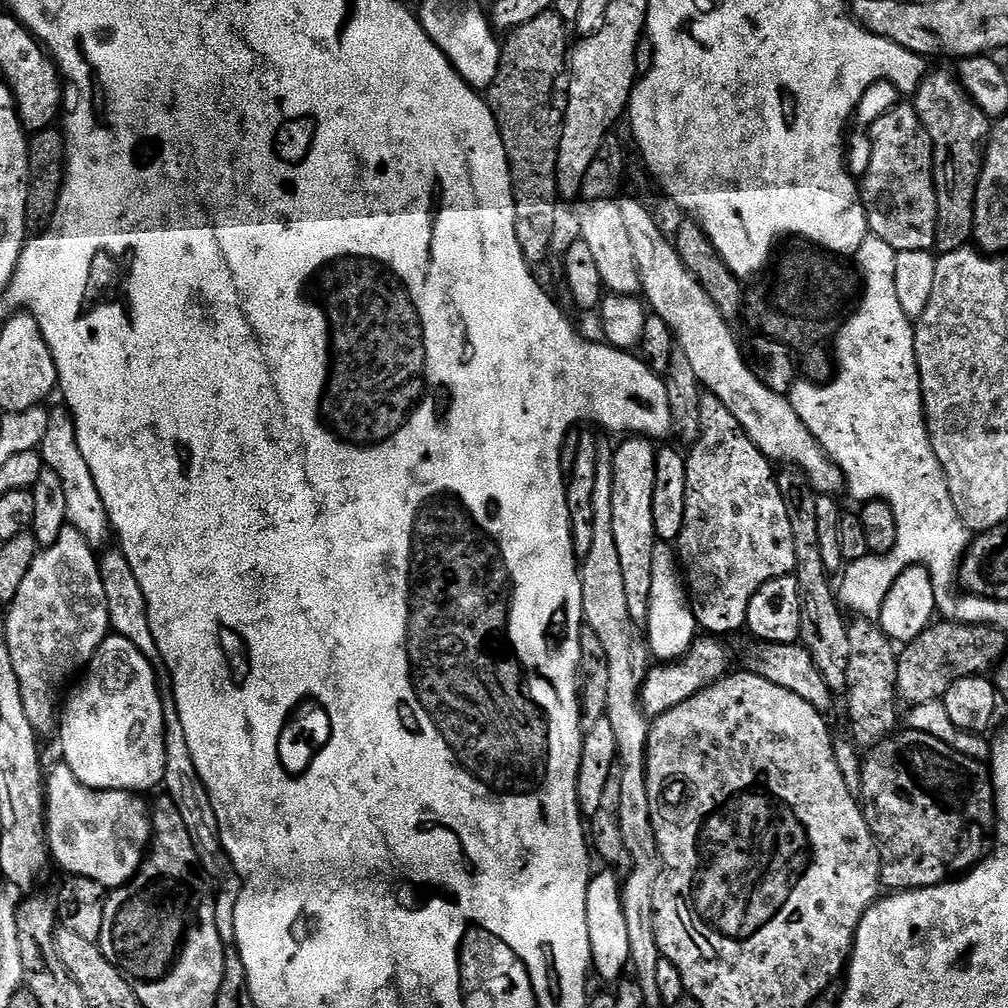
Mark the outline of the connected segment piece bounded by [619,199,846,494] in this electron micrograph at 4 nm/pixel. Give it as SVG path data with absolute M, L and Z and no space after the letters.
M623 199L619 201L619 205L622 212L622 223L626 226L626 234L630 234L630 247L634 250L634 262L640 275L640 292L643 299L646 304L646 299L648 299L648 304L652 307L649 309L658 318L662 318L662 322L666 322L670 326L679 351L686 354L686 359L690 361L694 374L698 374L698 382L701 386L707 389L711 395L717 396L722 402L722 406L726 406L726 410L730 410L730 414L734 414L734 418L738 418L742 430L754 442L754 446L758 446L758 450L763 456L767 456L773 462L784 460L780 462L803 472L817 493L836 494L839 488L841 491L845 487L846 481L843 474L840 473L840 468L824 453L820 444L806 430L802 418L798 418L798 414L794 410L791 399L787 395L767 388L763 379L757 373L755 376L748 369L748 364L740 357L740 348L736 345L731 330L728 329L731 328L729 321L725 320L724 315L714 306L714 302L710 302L710 298L702 290L702 286L697 280L688 273L686 266L682 266L676 253L675 243L669 237L667 240L660 233L655 218L648 213L644 205L639 204L636 200Z

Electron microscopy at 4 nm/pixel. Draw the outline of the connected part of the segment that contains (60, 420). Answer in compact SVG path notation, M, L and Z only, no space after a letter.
M63 406L54 407L48 413L46 422L46 438L42 438L38 449L47 468L58 474L58 482L62 482L62 494L66 494L66 518L68 524L94 550L105 547L108 536L110 540L110 525L108 511L98 494L98 486L94 486L94 474L90 474L90 466L86 466L86 458L82 458L82 450L78 450L78 434L72 421L72 414Z

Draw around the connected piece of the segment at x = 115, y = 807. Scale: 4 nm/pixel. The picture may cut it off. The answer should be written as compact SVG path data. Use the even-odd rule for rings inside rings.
M57 762L53 766L52 772L47 773L46 776L46 835L48 837L48 850L53 861L56 860L65 868L65 873L68 876L81 876L82 878L88 878L94 882L100 884L100 887L105 890L111 890L114 888L120 888L127 880L131 880L133 876L137 875L140 870L141 864L146 859L146 853L150 848L150 841L153 837L152 834L152 817L150 815L149 805L143 804L139 795L130 792L103 792L97 788L88 788L85 784L80 784L78 778L74 778L74 774L69 770L67 764L63 762Z

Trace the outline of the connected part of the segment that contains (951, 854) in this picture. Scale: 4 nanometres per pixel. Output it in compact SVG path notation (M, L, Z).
M900 730L873 746L860 765L858 796L878 845L880 883L888 890L929 888L945 883L963 856L972 860L968 862L981 859L996 826L996 793L992 791L989 769L926 733Z

